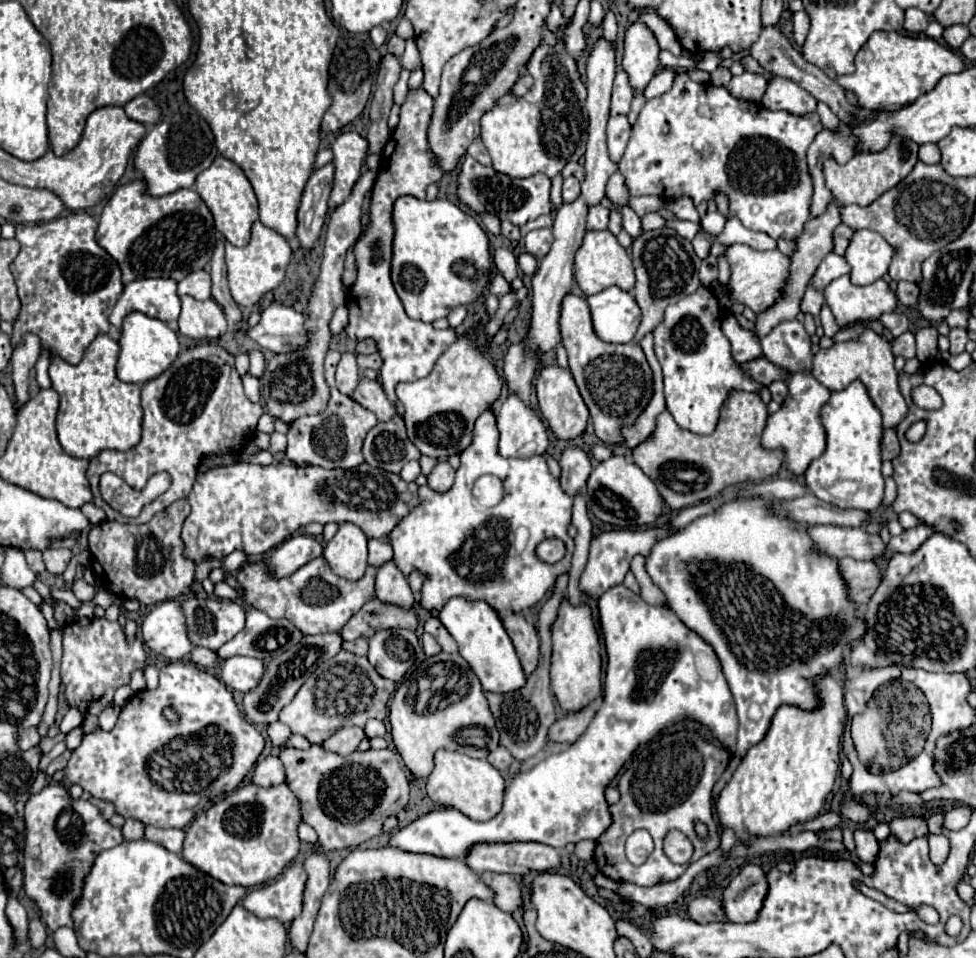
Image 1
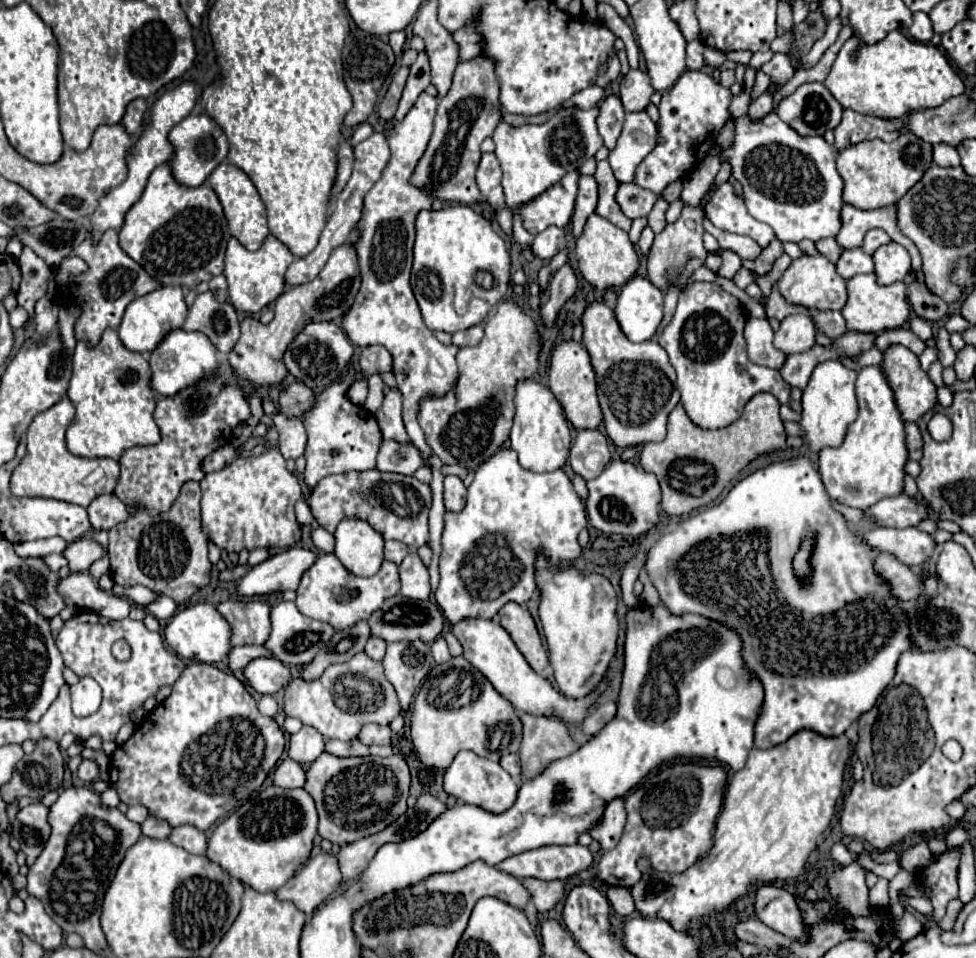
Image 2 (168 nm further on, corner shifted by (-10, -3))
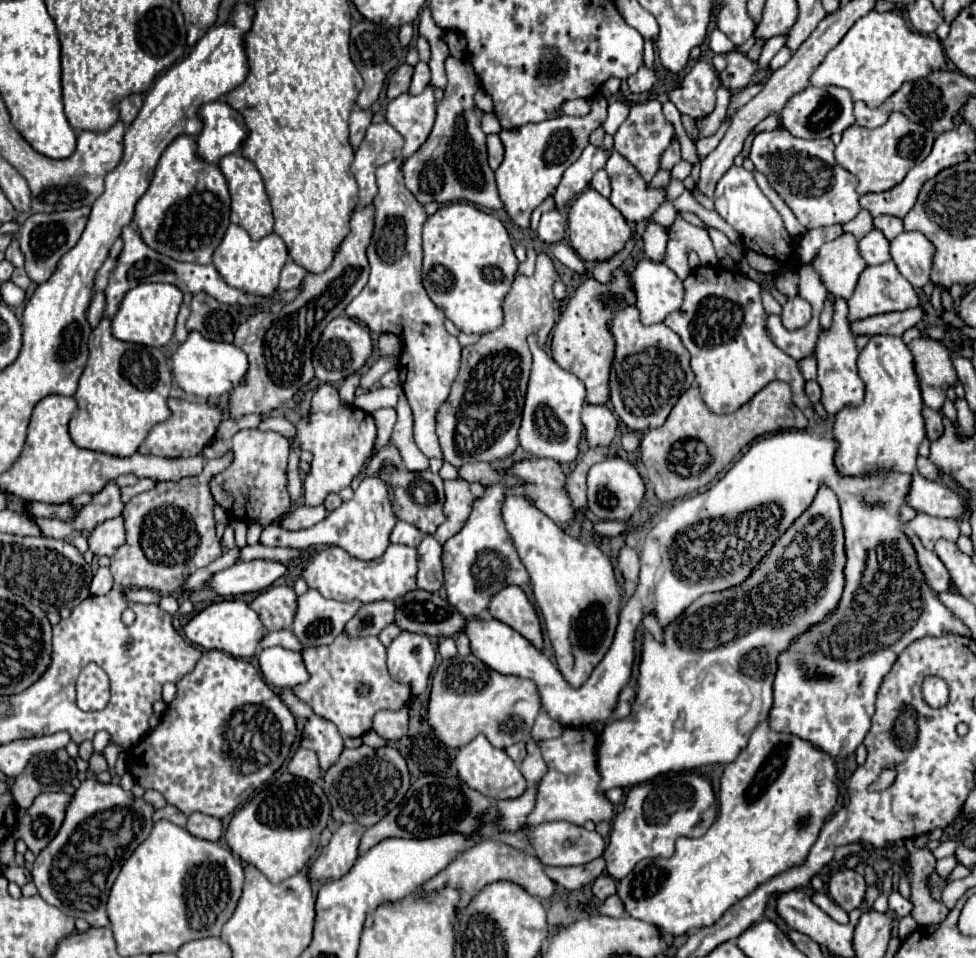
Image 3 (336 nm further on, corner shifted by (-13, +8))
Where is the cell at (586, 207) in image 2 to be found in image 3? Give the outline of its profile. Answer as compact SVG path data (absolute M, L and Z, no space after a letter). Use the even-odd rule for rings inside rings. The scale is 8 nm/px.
M600 169L600 171L594 173L594 177L590 181L590 187L594 191L598 191L602 197L610 197L610 179L608 179L608 175L606 175L604 169Z

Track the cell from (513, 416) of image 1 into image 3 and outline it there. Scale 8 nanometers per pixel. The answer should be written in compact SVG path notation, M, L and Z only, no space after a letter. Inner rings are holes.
M528 337L528 347L532 351L532 371L526 391L526 405L520 425L520 445L534 457L548 457L558 463L570 463L578 455L578 443L582 439L580 411L584 407L584 385L572 373L560 369L548 351L540 349L536 337Z

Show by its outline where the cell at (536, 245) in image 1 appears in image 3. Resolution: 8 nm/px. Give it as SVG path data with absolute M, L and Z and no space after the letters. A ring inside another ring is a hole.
M552 209L552 211L542 215L536 233L538 233L538 239L544 241L544 243L558 243L558 241L564 239L566 227L568 227L566 215L556 211L556 209Z

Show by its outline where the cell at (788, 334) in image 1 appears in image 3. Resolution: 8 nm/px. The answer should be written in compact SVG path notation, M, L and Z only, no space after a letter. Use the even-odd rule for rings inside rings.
M802 297L788 299L788 303L782 307L782 315L780 317L782 317L782 325L788 331L796 331L796 329L802 329L804 325L810 323L810 319L812 319L812 307Z

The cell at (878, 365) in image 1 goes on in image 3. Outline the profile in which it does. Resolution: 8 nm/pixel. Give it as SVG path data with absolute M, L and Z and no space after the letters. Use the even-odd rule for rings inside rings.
M924 337L910 341L908 349L914 357L914 369L918 375L924 405L938 411L946 399L946 385L952 387L956 381L950 353L942 341Z

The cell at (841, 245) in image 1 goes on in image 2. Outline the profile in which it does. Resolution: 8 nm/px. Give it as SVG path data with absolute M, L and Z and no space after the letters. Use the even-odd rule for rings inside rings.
M869 230L867 234L865 234L865 242L863 242L863 252L867 252L867 254L873 254L879 246L883 246L883 244L889 244L891 242L891 238L887 236L887 232L885 230Z

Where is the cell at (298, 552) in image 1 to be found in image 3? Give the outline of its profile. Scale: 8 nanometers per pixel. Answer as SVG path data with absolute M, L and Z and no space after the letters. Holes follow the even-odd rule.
M240 561L224 571L218 571L212 579L212 589L226 597L226 595L242 595L242 593L256 593L272 585L278 577L286 573L286 565L280 561Z

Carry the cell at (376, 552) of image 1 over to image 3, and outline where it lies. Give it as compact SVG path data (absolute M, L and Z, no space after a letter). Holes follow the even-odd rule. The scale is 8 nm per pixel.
M398 521L398 523L394 525L394 529L392 529L390 541L392 541L392 543L398 543L398 545L416 547L416 545L422 541L422 537L424 537L424 535L422 535L414 525L410 525L410 523L406 523L406 521Z

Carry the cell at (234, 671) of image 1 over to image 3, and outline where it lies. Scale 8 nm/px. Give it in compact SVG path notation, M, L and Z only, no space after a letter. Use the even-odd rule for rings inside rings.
M284 647L262 649L258 663L268 685L292 689L294 685L308 681L308 671L304 667L302 655L296 651L288 651Z

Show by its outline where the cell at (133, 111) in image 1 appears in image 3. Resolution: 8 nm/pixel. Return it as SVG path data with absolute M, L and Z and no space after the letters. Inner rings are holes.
M132 93L132 95L128 95L120 101L120 119L126 127L136 119L136 113L140 111L140 105L142 105L142 95L140 93Z

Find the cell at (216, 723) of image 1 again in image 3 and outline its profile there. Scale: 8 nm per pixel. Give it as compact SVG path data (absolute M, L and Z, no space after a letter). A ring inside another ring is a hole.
M202 651L202 657L200 661L196 663L194 671L184 675L178 683L176 683L176 697L172 703L168 703L166 711L162 713L160 717L160 723L156 725L156 729L152 729L150 733L144 735L144 741L140 741L138 745L134 745L130 751L128 751L128 771L132 773L134 781L144 787L144 789L156 789L164 795L164 799L178 807L186 817L200 811L200 813L206 813L206 815L212 815L212 817L228 817L232 815L240 805L244 805L246 801L250 801L254 797L254 791L262 787L264 781L268 781L278 769L280 765L286 761L286 757L290 755L290 747L296 739L296 721L294 721L294 715L290 713L290 709L282 703L282 699L264 683L264 679L258 675L258 671L244 659L238 659L238 657L232 657L230 653L224 653L224 651Z

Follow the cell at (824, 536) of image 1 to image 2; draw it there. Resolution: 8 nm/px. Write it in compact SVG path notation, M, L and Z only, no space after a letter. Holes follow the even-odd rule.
M877 528L863 534L863 540L875 550L895 554L903 564L921 566L925 564L935 548L931 534L919 528Z

